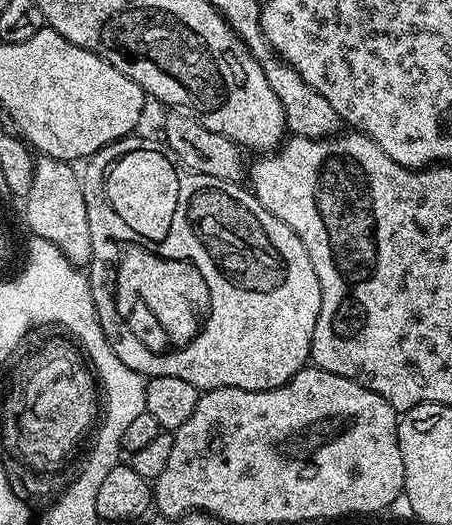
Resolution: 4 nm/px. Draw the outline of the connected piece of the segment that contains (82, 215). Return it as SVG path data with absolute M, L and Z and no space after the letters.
M39 155L34 160L34 173L26 204L26 224L39 240L52 242L76 266L89 265L92 258L92 234L88 230L88 210L84 206L84 190L79 169L73 163Z

